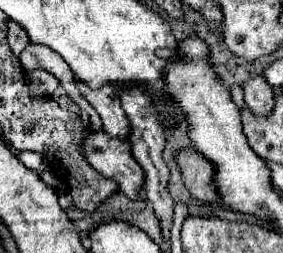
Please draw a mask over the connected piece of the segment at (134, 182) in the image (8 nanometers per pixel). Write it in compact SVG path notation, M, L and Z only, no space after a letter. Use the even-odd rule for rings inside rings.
M89 133L83 143L83 153L89 163L107 179L119 183L121 191L129 199L139 199L139 191L145 183L145 171L133 159L129 143L113 139L107 133Z

